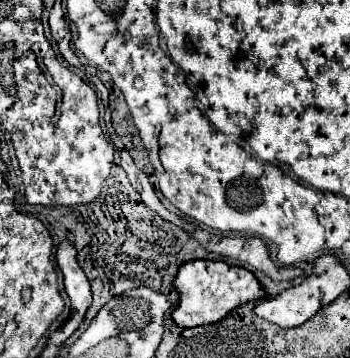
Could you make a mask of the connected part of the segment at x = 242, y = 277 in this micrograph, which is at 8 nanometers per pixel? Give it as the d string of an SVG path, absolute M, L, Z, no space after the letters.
M214 260L184 262L172 284L180 296L178 308L172 312L172 320L182 328L212 324L214 320L222 320L226 312L238 308L238 304L246 304L266 296L260 282L254 278L250 270L242 266L230 266L226 262L214 262Z

